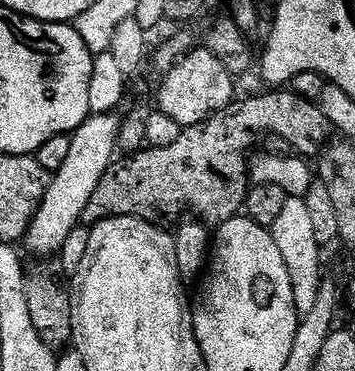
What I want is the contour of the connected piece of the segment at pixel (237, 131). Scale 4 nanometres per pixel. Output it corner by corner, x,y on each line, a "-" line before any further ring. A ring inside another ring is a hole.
265,90
262,96
253,96
250,100
234,103
232,107
216,112
211,118
199,122
190,128
182,128
178,140
166,148
146,147
140,152
126,155
125,160
118,159
103,174
87,210
83,210
82,221
92,226
112,216
134,216
140,220
160,221
161,212
165,216
177,216
190,208
200,223
216,230
223,222
235,218
246,207
251,189
250,175
247,171
249,147
256,142
257,136
278,136
291,145
298,157
316,157
330,143
331,129
323,110
311,100
299,98
292,90

